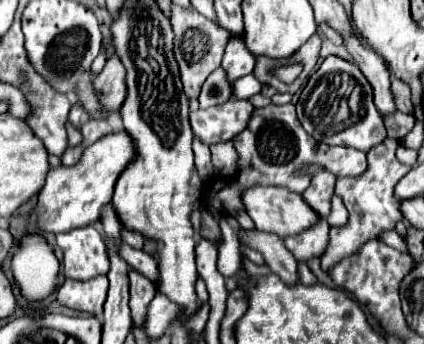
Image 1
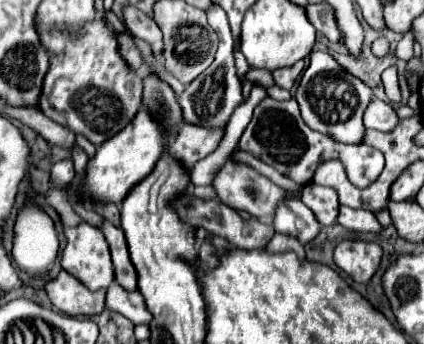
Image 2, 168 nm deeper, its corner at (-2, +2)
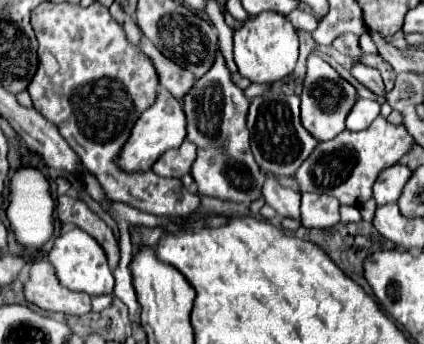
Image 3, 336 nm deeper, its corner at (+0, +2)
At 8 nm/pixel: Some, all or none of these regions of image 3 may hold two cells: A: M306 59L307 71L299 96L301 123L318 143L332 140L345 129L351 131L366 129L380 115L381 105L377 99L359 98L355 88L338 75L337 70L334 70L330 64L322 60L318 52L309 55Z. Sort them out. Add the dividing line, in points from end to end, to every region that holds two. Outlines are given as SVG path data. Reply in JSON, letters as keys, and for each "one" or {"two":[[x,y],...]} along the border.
{"A":{"two":[[359,98],[351,106],[345,118],[345,128]]}}

